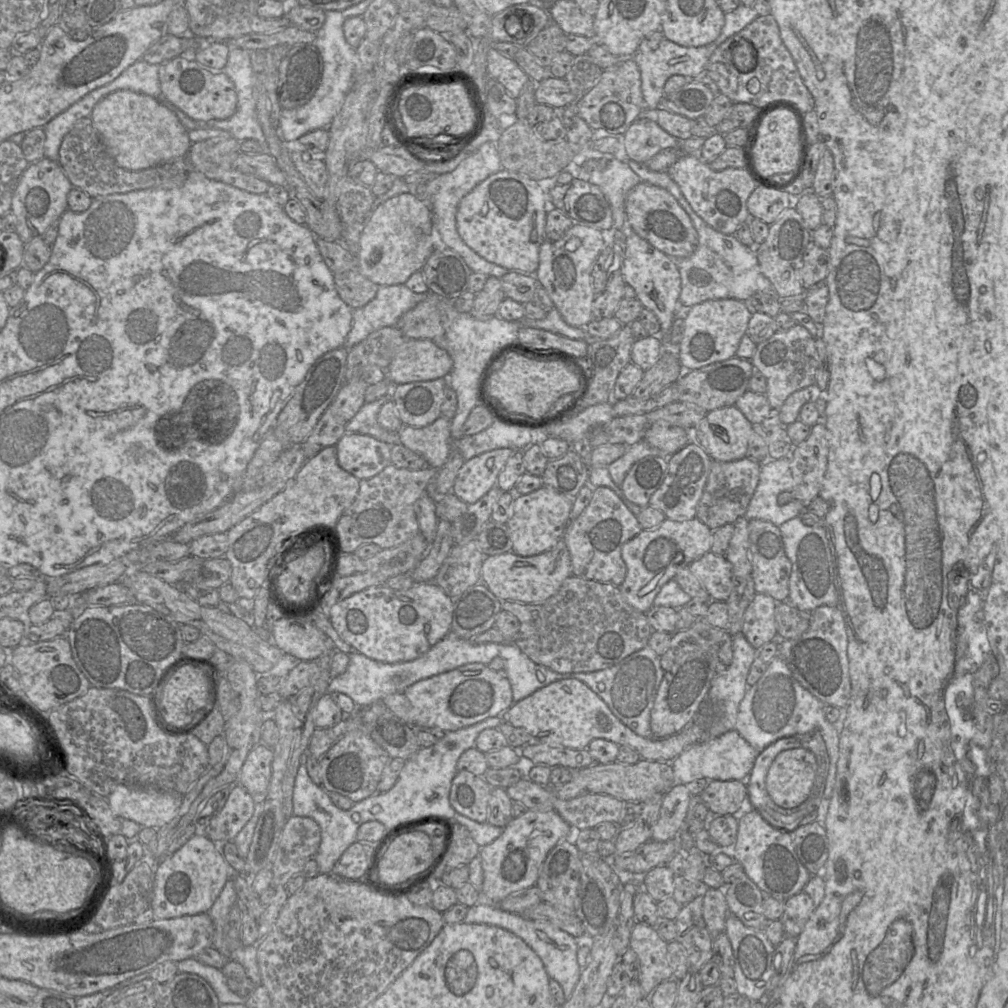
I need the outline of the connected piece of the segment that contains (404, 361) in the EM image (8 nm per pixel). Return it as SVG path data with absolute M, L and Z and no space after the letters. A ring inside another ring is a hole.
M427 339L407 340L396 351L386 369L393 385L431 381L447 377L453 367L450 355Z

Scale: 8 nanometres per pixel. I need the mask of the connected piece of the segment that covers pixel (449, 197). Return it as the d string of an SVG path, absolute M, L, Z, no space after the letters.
M483 140L473 155L463 160L452 172L439 175L434 180L428 182L426 189L430 196L432 223L439 232L443 245L458 253L472 272L482 273L488 277L497 277L499 279L510 271L485 260L464 243L457 231L456 216L458 205L462 198L478 184L501 169L502 165L496 143L491 140Z

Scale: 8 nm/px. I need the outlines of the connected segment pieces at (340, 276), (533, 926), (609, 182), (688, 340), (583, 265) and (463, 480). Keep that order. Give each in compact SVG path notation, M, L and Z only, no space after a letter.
M358 268L334 274L339 297L353 310L364 307L378 291L379 286L364 277Z
M483 899L476 905L469 907L462 922L497 926L521 938L539 956L549 978L554 979L561 985L565 999L570 998L582 970L577 963L578 941L581 939L571 936L549 922L526 919L521 914L506 912L498 905Z
M611 159L599 174L590 174L592 183L598 185L608 199L613 218L613 227L624 235L633 232L625 213L625 198L628 192L641 182L640 177L627 163Z
M712 299L692 306L684 319L684 332L679 346L681 365L695 370L736 356L751 315L745 302L736 299Z
M577 223L561 239L554 242L545 240L540 247L535 277L570 326L585 328L592 321L595 293L591 284L591 270L603 248L601 230Z
M500 448L465 461L458 471L451 492L468 505L477 502L496 486L499 473L514 452L510 448Z

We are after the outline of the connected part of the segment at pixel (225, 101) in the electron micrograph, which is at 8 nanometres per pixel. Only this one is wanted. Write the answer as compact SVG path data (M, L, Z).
M182 54L159 65L160 87L165 98L197 122L225 120L237 109L237 92L224 71L213 71L198 64L191 55Z

